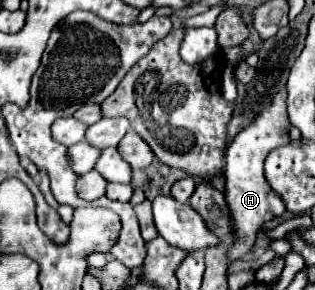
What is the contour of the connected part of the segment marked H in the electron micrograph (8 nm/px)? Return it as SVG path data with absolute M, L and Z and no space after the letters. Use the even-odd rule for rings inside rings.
M282 87L276 93L276 99L272 99L272 103L268 107L264 107L264 111L260 111L260 115L244 131L240 131L236 135L236 139L232 139L232 143L226 149L226 167L224 167L226 201L230 207L230 213L232 213L232 227L236 229L236 235L238 235L238 241L230 249L228 263L232 263L232 261L240 259L244 253L248 253L250 247L254 245L254 239L256 239L256 233L260 231L260 227L266 221L280 217L286 211L280 195L276 195L266 183L264 159L272 149L292 143L288 131L290 131L290 119L286 113L286 87Z

